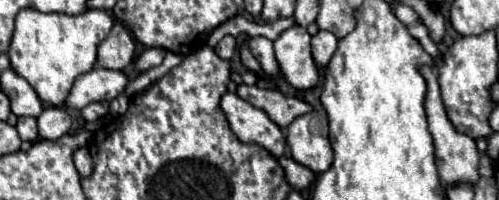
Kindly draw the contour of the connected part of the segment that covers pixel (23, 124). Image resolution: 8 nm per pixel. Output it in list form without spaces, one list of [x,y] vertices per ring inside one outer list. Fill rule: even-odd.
[[[21,117],[17,121],[17,131],[19,131],[19,137],[23,141],[37,141],[39,139],[39,133],[37,133],[37,119],[35,117]]]

